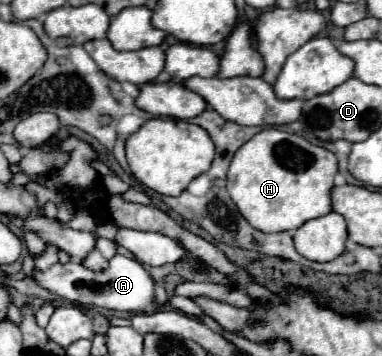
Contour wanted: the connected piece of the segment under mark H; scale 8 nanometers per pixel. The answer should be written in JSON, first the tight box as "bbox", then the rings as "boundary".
{"bbox":[228,129,338,233],"boundary":[[[264,129],[244,143],[228,171],[228,193],[242,211],[242,217],[264,233],[294,231],[310,219],[332,211],[330,191],[338,159],[328,149],[316,147],[310,141],[278,129]]]}

